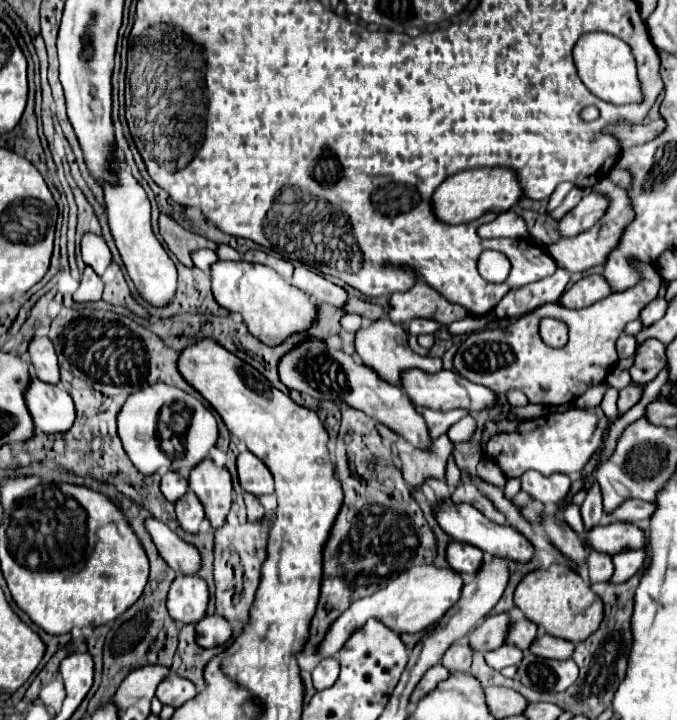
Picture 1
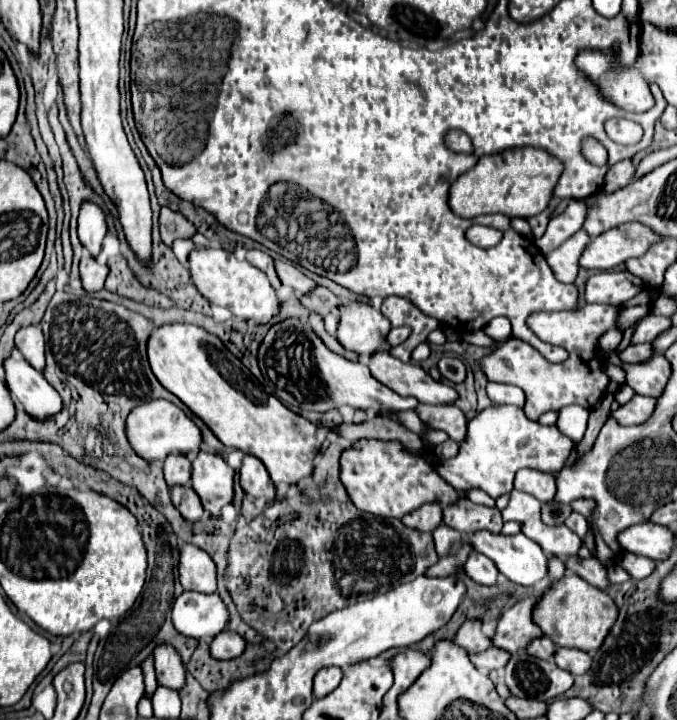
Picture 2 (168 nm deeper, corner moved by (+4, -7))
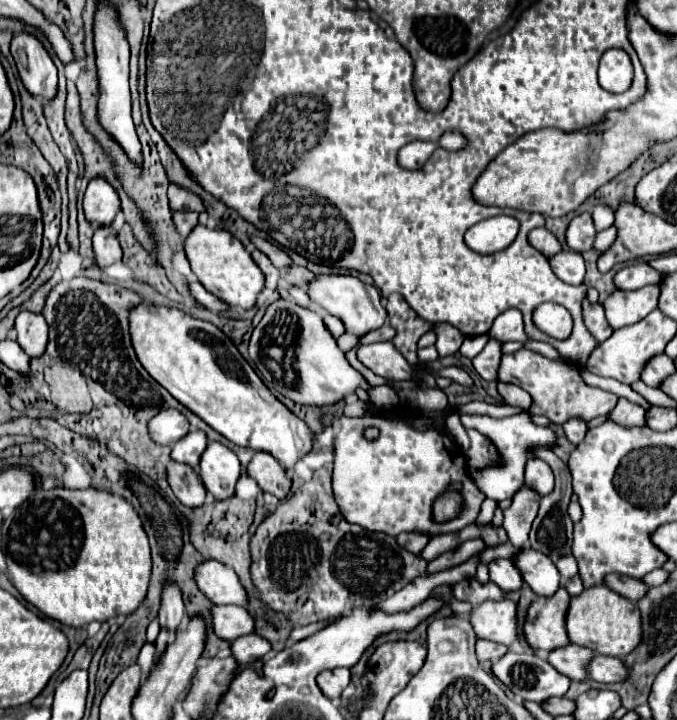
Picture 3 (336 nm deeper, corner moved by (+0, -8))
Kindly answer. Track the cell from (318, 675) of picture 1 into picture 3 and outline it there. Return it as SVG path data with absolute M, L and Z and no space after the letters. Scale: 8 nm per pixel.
M334 668L326 670L318 676L318 686L330 700L340 698L344 688L350 684L350 670L348 668Z

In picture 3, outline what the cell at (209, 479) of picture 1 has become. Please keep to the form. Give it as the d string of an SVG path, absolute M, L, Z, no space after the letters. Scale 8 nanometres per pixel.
M220 442L208 444L200 460L200 478L206 490L216 500L226 500L234 494L234 486L240 478L238 456Z

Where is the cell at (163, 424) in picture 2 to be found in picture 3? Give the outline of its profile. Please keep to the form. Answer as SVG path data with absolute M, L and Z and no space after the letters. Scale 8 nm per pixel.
M174 408L158 412L148 422L150 440L160 446L172 446L174 442L182 440L184 434L188 434L188 432L190 432L190 424L188 424L186 416Z

